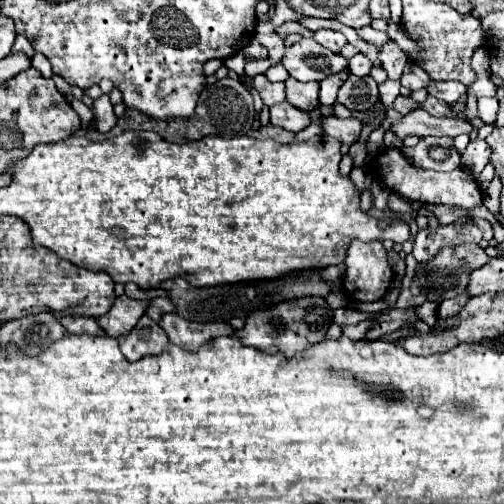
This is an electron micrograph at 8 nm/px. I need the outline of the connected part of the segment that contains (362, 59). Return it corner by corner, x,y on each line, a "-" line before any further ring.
357,54
357,56
353,56
353,58
349,60
349,68
351,68
351,74
363,78
363,76
367,76
369,70
371,70
371,60
369,60
365,54

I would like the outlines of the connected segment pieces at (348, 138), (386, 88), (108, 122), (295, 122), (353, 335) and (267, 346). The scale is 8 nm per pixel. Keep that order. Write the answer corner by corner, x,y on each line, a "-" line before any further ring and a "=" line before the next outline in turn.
325,116
321,120
321,128
325,134
337,138
339,142
343,144
355,144
359,140
359,134
361,134
361,120
357,118
347,118
347,120
341,120
337,116
=
395,80
395,82
383,82
381,86
379,86
379,100
387,106
387,108
393,108
393,102
395,102
395,98
399,96
399,88
401,88
401,84
=
103,94
101,98
97,98
93,110
95,110
95,128
99,132
109,132
117,122
117,116
113,112
113,104
109,102
109,96
=
281,102
271,106
271,124
289,132
301,132
311,124
311,116
299,108
293,108
289,102
=
363,320
363,322
355,324
355,326
343,326
341,330
351,340
363,340
365,338
365,330
369,330
369,320
=
307,296
307,298
289,300
289,302
279,302
271,308
263,308
249,314
245,320
245,326
237,330
233,336
239,342
253,346
261,352
285,352
285,356
295,356
297,352
303,352
311,344
323,340
331,324
333,324
333,310
325,302
325,298

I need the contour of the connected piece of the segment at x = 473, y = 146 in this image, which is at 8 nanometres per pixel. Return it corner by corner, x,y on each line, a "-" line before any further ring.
469,142
465,152
461,154
462,167
464,165
476,179
489,162
490,154
491,149
487,142

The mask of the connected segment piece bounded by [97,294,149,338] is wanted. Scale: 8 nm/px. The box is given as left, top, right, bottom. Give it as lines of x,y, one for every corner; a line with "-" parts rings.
123,294
123,296
115,298
115,304
111,306
111,310
105,316
101,316
97,320
97,324
111,338
125,336
135,326
135,322
145,314
147,304
149,302
145,302
145,300
133,300

